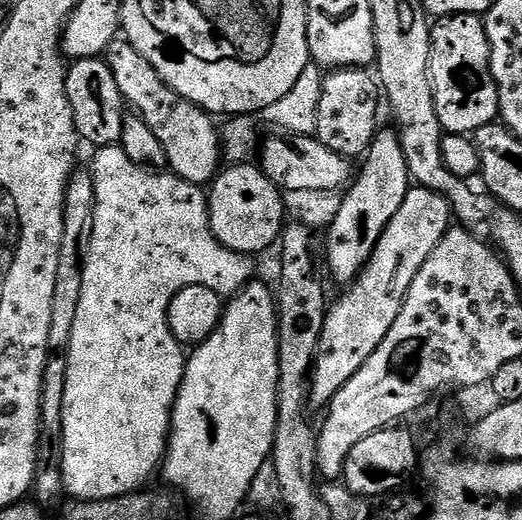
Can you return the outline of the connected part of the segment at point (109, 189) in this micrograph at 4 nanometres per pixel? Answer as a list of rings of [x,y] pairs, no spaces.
[[[115,145],[113,147],[99,147],[93,152],[94,154],[94,167],[92,166],[92,174],[94,177],[94,189],[96,191],[95,209],[94,209],[94,228],[92,229],[92,241],[90,242],[90,248],[86,250],[86,264],[82,266],[82,276],[84,277],[84,285],[80,289],[80,305],[76,309],[76,321],[72,325],[72,337],[70,338],[70,344],[68,349],[64,352],[66,357],[66,384],[64,385],[64,409],[62,410],[62,445],[60,448],[60,466],[62,468],[62,486],[65,494],[69,496],[71,500],[87,499],[88,501],[104,501],[108,497],[120,497],[121,495],[127,495],[133,491],[139,490],[143,486],[142,483],[150,474],[157,472],[162,466],[162,460],[166,458],[166,442],[170,440],[170,418],[174,412],[174,402],[178,396],[178,390],[182,384],[182,378],[184,377],[184,369],[186,368],[187,356],[184,354],[183,344],[179,343],[178,339],[172,332],[170,332],[170,326],[168,325],[168,309],[170,303],[176,297],[176,293],[180,293],[185,287],[207,287],[213,291],[221,293],[226,297],[233,297],[251,282],[255,278],[254,275],[254,262],[255,260],[249,255],[242,255],[238,251],[228,249],[224,245],[220,245],[220,241],[216,241],[216,237],[212,233],[210,228],[210,205],[208,202],[208,195],[205,190],[199,184],[189,183],[184,181],[178,175],[173,173],[163,173],[158,169],[151,169],[148,167],[141,167],[136,165],[132,161],[128,161],[128,157],[122,151],[121,146]]]

